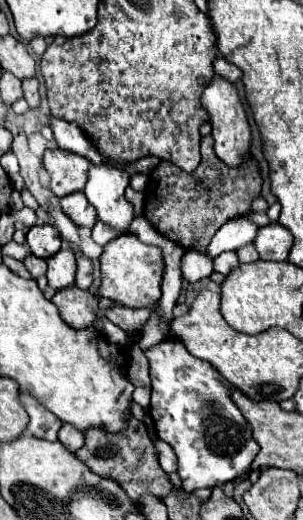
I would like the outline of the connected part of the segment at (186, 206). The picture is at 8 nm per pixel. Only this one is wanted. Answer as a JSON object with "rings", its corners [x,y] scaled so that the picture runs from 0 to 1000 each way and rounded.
{"rings":[[[663,265],[663,315],[637,335],[611,335],[564,312],[525,312],[492,338],[492,377],[505,377],[505,400],[479,400],[472,415],[512,431],[512,442],[597,469],[617,481],[677,488],[677,473],[703,450],[762,419],[815,412],[835,381],[861,373],[861,338],[848,312],[822,308],[795,323],[743,319],[703,292],[703,269]]]}

